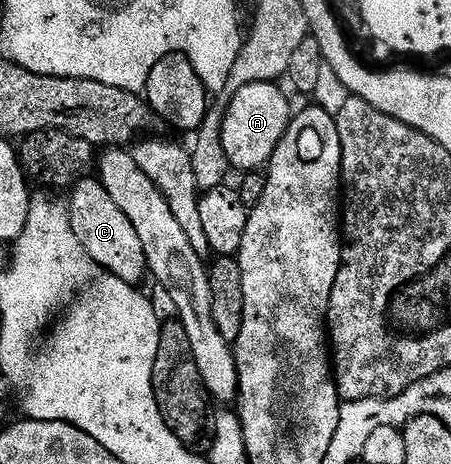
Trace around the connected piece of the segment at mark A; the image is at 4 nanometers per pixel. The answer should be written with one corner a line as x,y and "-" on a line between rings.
274,82
246,84
246,88
242,88
227,103
220,139
222,148
226,150
228,165
233,171
259,171
267,167
274,156
286,128
294,117
294,109
292,110
287,96
280,88

